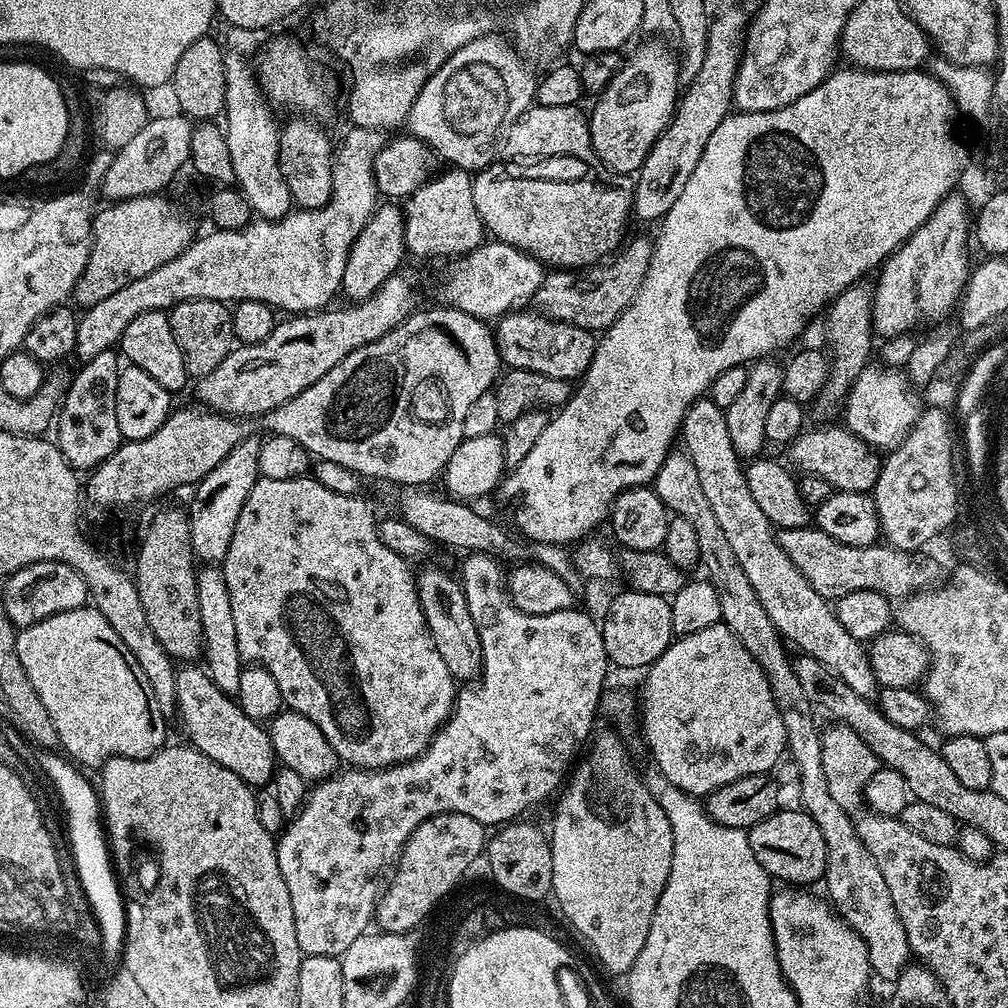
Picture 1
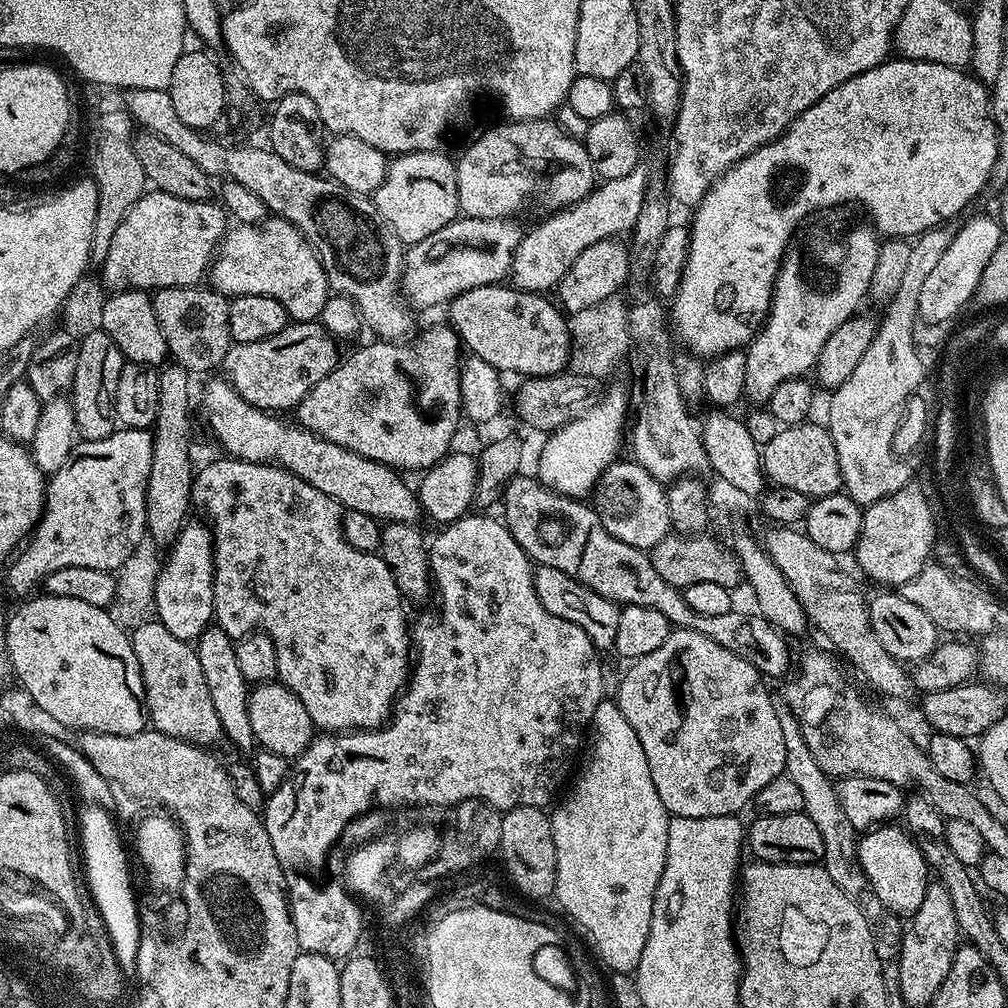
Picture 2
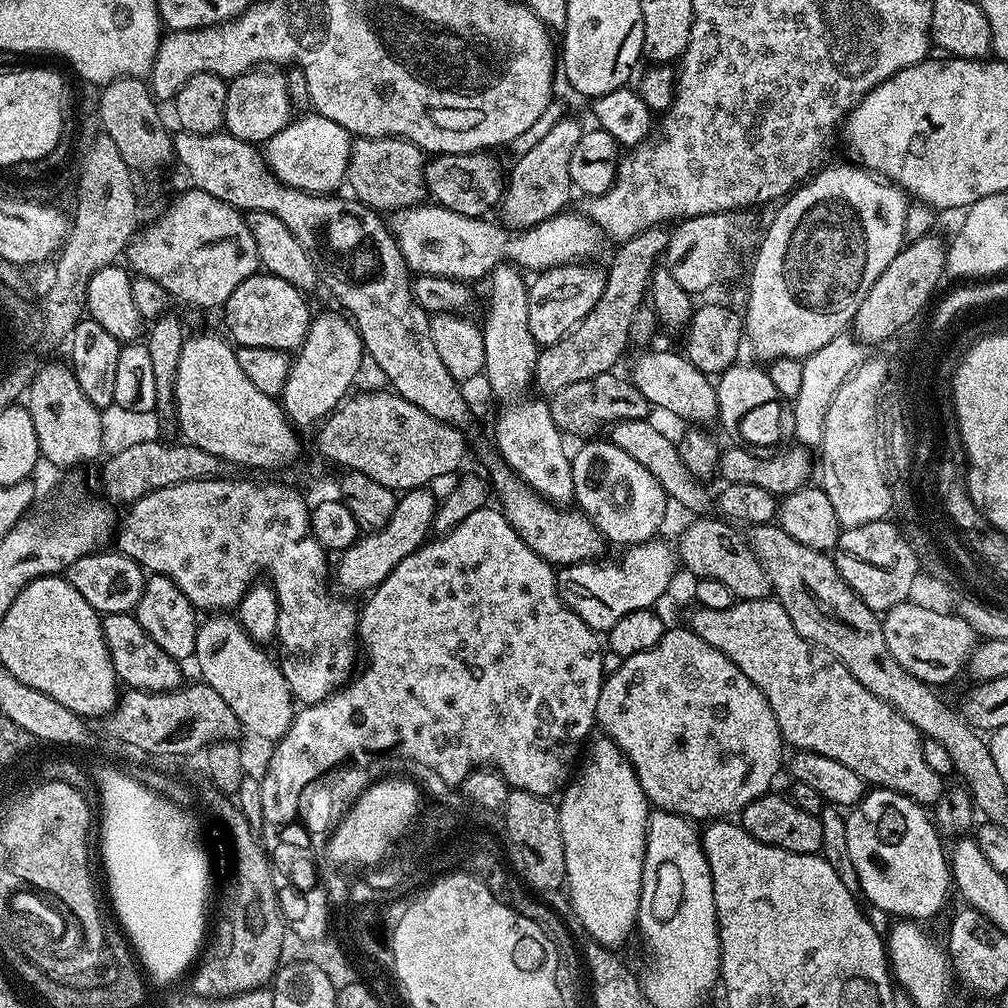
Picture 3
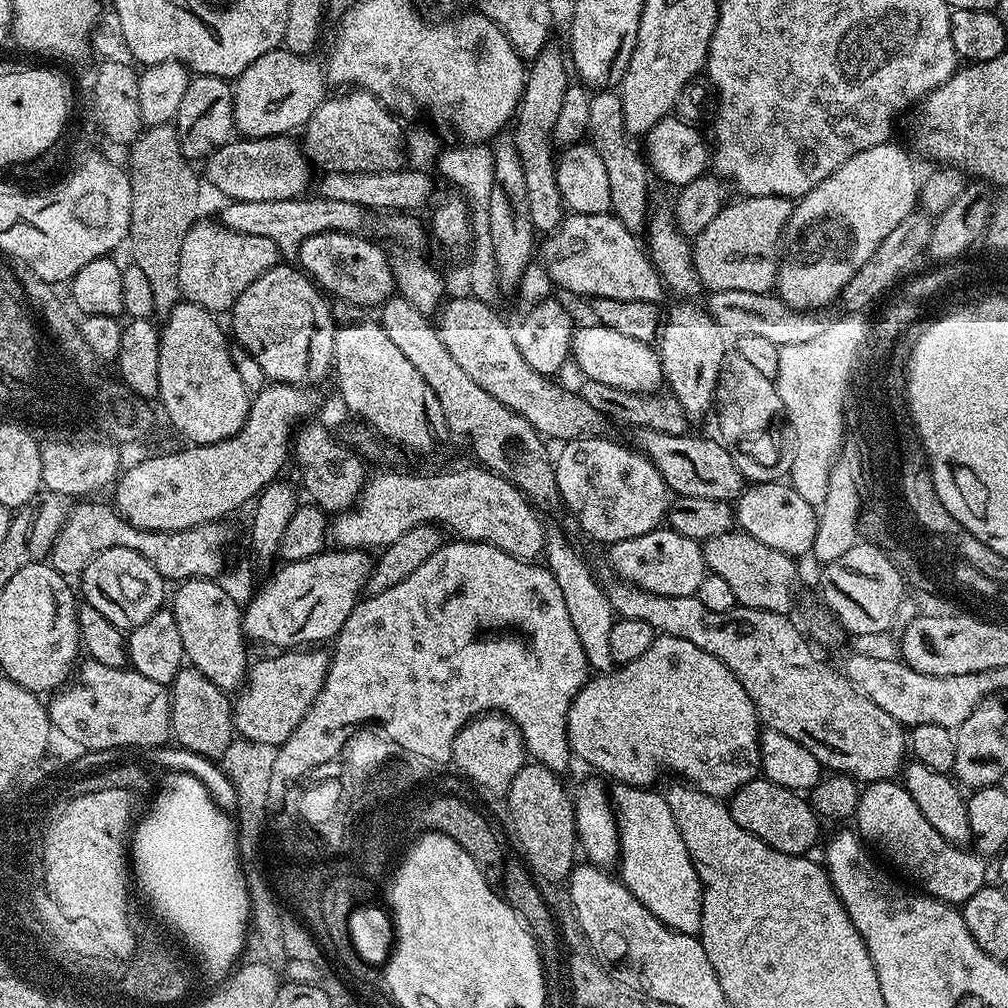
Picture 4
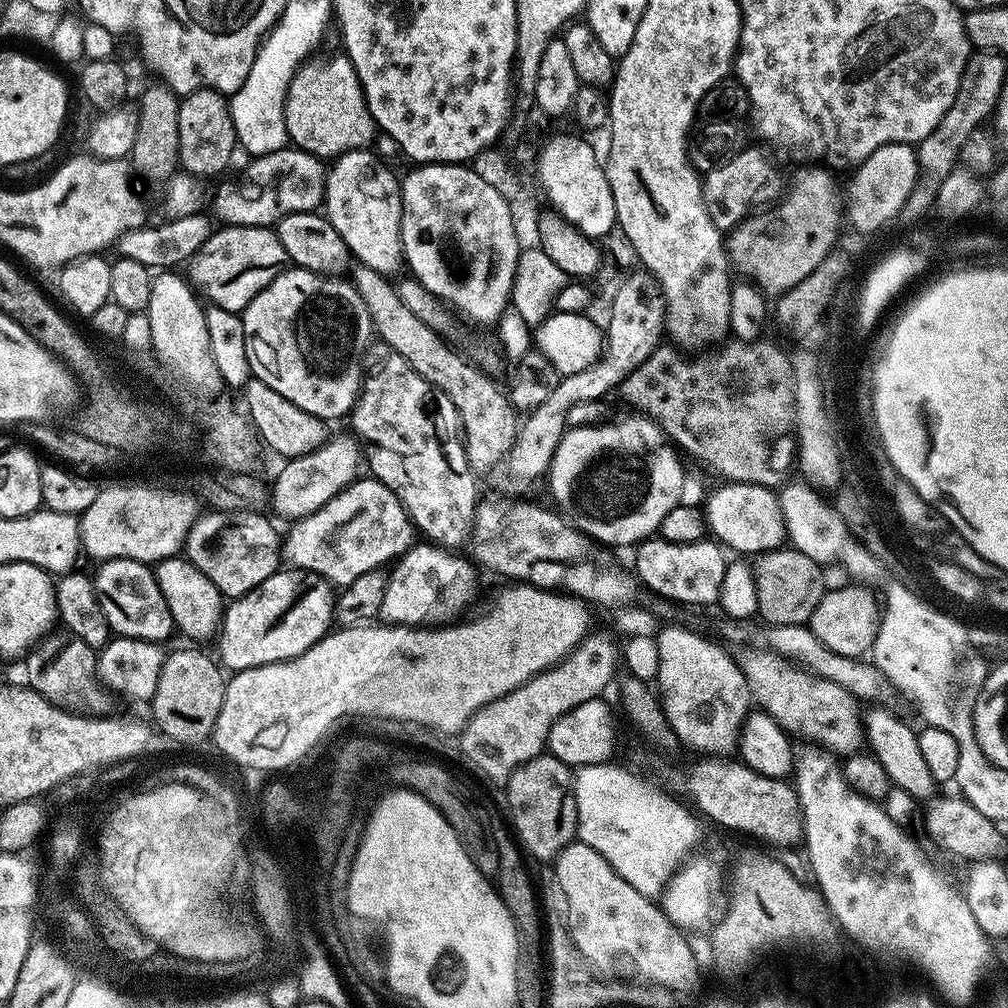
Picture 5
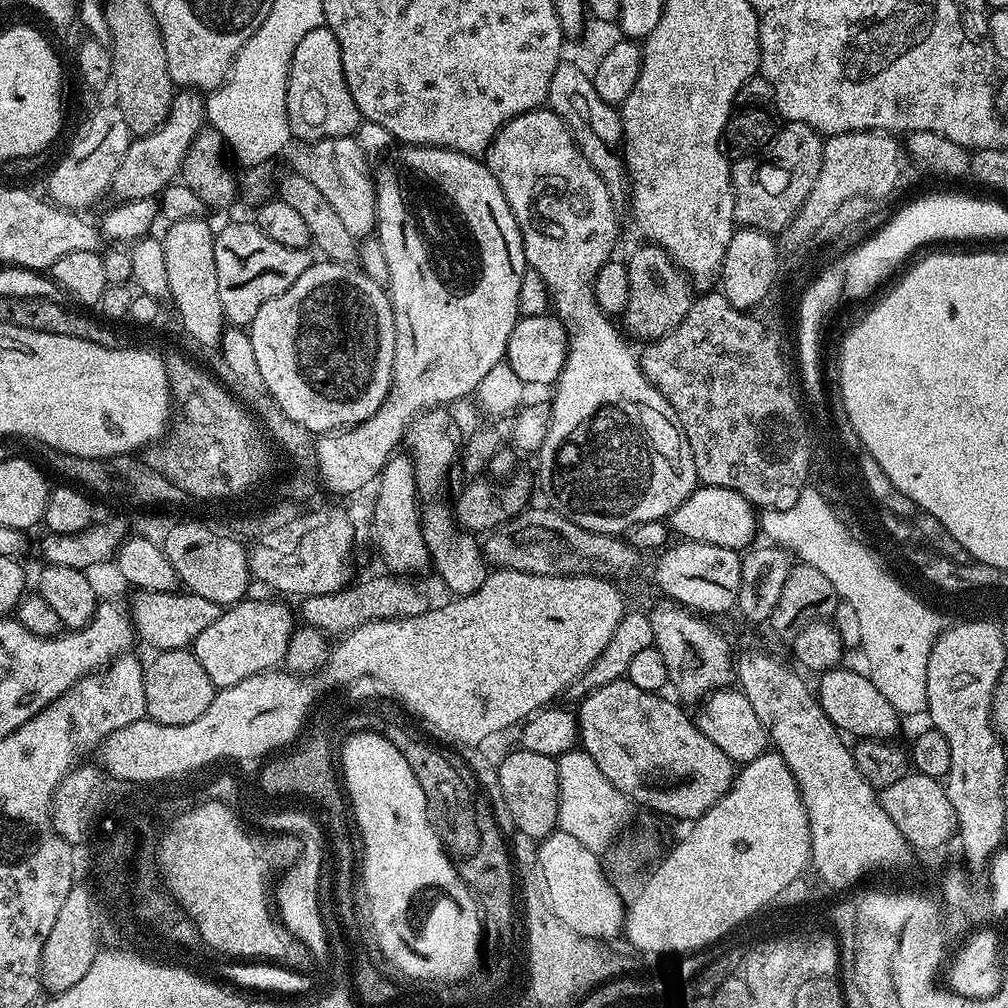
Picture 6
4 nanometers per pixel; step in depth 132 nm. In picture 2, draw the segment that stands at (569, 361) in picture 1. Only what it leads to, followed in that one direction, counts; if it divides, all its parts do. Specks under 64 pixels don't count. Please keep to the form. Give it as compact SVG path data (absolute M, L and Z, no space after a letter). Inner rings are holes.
M503 283L478 286L474 290L466 290L448 301L446 311L447 323L460 335L461 345L471 355L482 358L482 362L490 362L502 374L517 372L520 378L533 376L555 376L569 367L570 353L573 351L573 340L568 332L568 321L565 313L555 303L547 299L547 295L538 292L525 292L515 286L504 288Z

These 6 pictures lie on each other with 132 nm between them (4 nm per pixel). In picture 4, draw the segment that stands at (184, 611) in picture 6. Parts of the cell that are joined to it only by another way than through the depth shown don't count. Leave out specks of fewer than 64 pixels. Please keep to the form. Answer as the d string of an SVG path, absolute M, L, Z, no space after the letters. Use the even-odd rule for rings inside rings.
M111 548L98 554L79 573L79 580L83 603L94 606L98 614L110 618L110 622L114 622L114 626L122 630L142 626L150 618L154 618L154 614L161 611L166 604L164 577L158 574L156 567L146 558L142 558L142 554L129 548Z

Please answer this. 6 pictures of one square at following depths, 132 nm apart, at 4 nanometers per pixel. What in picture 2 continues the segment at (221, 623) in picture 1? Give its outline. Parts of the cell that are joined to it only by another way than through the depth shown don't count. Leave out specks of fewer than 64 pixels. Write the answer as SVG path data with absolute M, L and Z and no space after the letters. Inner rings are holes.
M212 624L205 628L199 636L195 650L201 663L202 674L205 675L207 694L210 695L215 713L218 714L219 724L225 739L229 739L237 750L246 756L251 755L256 743L248 712L250 686L241 676L232 638L215 624Z

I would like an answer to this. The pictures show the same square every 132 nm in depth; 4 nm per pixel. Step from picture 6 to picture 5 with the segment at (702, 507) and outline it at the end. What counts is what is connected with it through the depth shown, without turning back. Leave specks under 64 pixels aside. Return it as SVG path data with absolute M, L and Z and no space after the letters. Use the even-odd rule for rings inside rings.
M724 482L719 485L708 496L708 505L703 505L702 511L705 520L708 521L708 532L725 549L731 550L736 554L748 554L744 552L752 552L751 554L759 554L762 552L770 552L773 548L779 548L785 543L786 533L784 530L784 519L782 518L782 510L777 493L771 488L763 488L757 484L737 484L735 482Z

